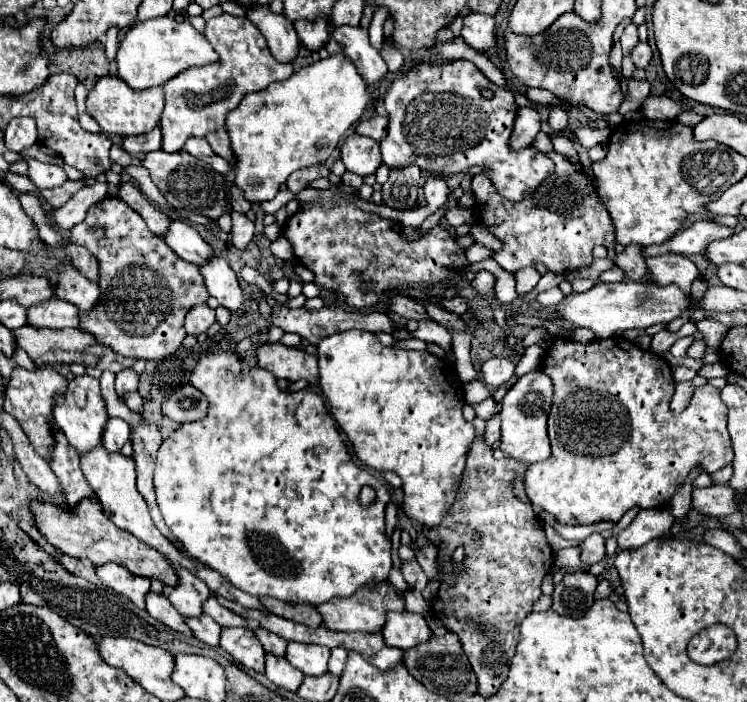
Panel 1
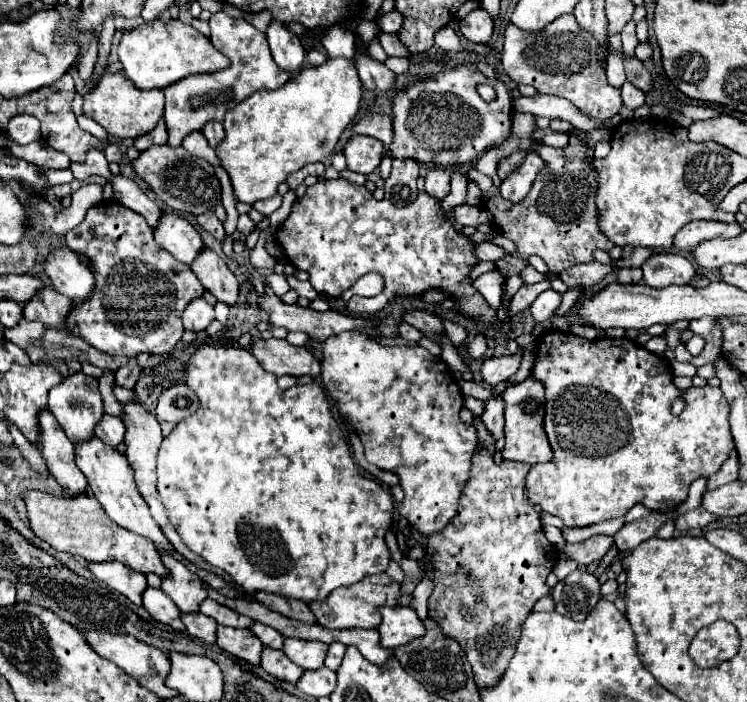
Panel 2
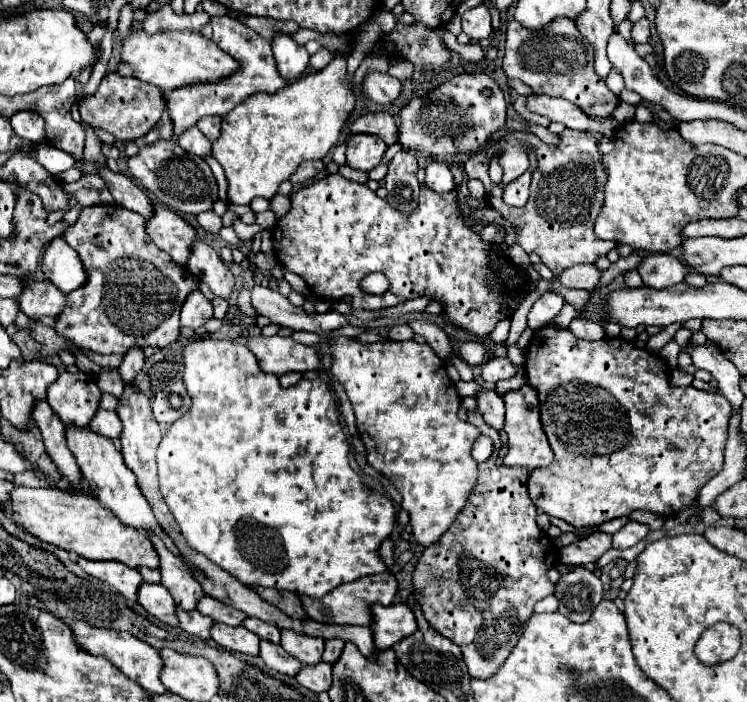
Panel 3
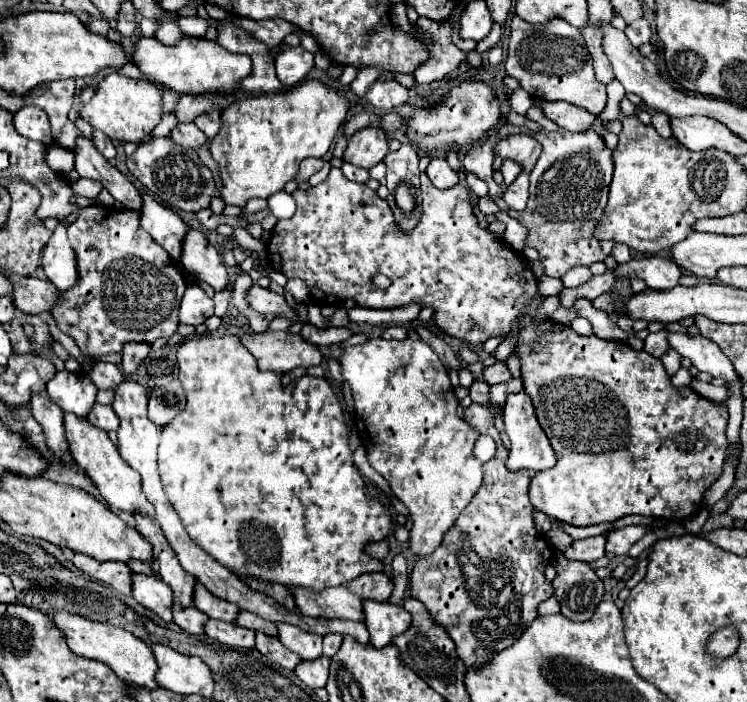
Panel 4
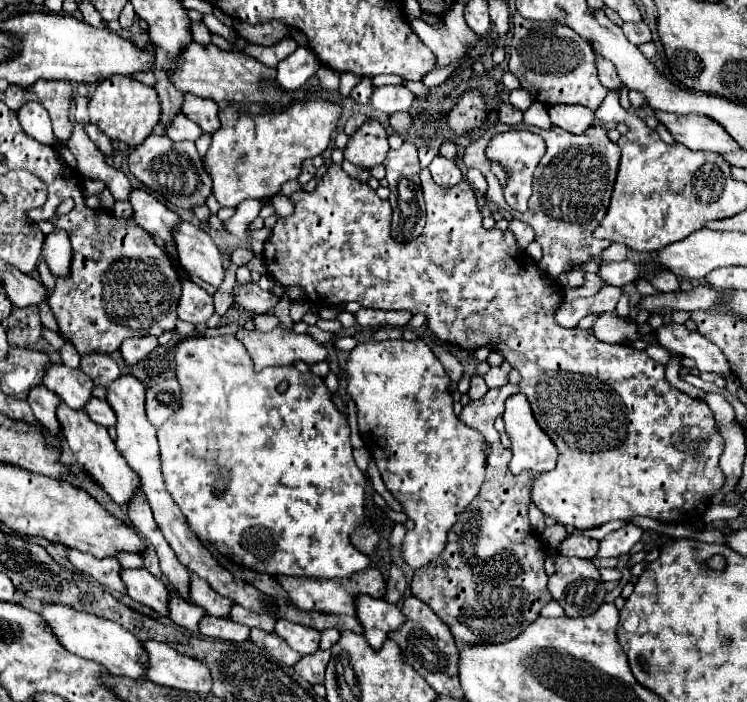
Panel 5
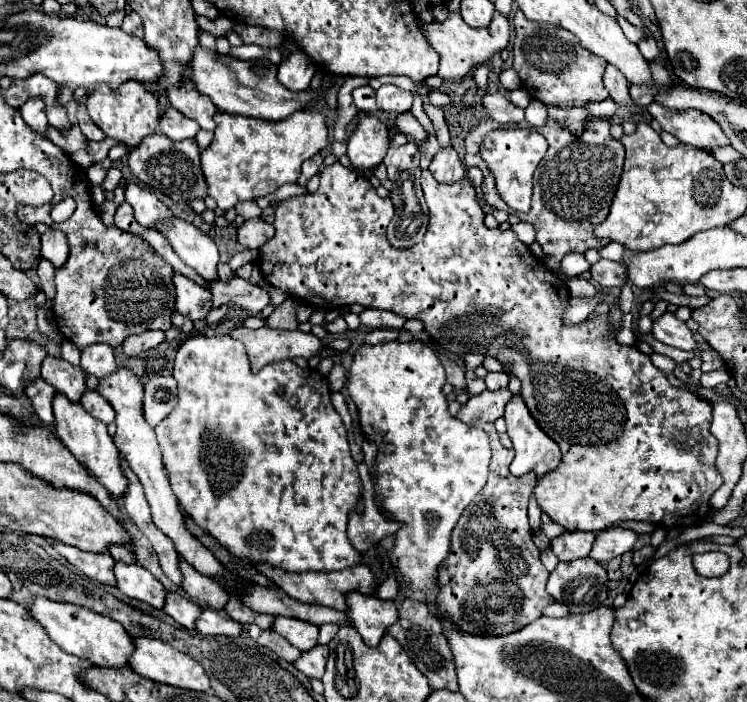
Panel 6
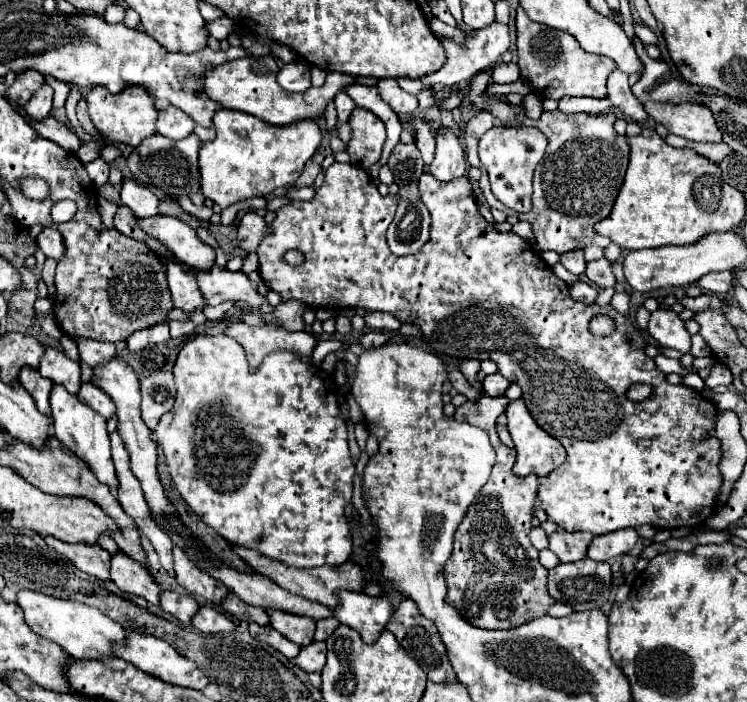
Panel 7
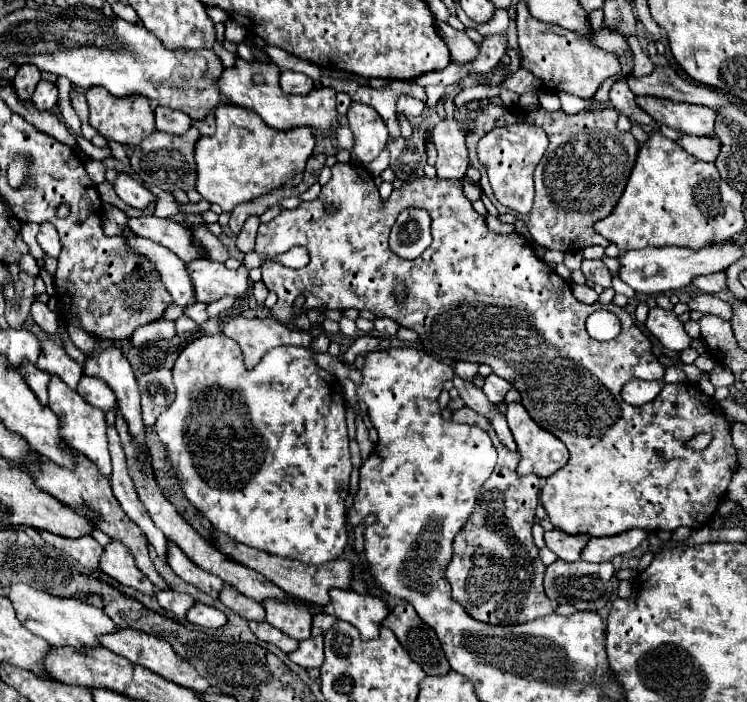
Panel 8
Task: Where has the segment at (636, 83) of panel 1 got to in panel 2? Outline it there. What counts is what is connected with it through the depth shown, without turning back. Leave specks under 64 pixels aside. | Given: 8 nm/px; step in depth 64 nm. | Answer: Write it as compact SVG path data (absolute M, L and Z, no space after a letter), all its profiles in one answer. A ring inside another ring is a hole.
M628 82L622 86L622 100L624 100L626 108L636 110L636 108L644 106L644 98L646 98L646 94L640 92L640 88L632 88L632 84L628 84Z

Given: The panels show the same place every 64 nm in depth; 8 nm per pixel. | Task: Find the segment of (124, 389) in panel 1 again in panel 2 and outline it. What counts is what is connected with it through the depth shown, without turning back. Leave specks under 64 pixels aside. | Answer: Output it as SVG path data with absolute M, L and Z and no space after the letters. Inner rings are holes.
M130 358L130 362L126 366L116 370L116 384L122 388L134 388L138 376L140 376L140 366L138 366L136 358Z

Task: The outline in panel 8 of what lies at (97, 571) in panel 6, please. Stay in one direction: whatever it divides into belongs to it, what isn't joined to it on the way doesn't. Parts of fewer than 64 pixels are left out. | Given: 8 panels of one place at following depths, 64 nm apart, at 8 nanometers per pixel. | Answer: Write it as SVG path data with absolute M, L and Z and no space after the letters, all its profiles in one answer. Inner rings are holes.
M40 532L40 536L52 544L54 548L70 554L82 568L88 570L100 570L100 556L104 554L104 548L92 538L92 536L82 536L80 540L70 540L62 538L50 532Z

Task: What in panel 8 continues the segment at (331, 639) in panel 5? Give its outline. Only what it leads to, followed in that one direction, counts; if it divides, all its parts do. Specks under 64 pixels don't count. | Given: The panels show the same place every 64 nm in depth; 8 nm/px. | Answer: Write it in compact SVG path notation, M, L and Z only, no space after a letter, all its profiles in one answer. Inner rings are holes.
M314 614L314 622L312 622L312 636L324 636L328 632L328 628L332 628L332 624L336 624L336 618L330 614Z

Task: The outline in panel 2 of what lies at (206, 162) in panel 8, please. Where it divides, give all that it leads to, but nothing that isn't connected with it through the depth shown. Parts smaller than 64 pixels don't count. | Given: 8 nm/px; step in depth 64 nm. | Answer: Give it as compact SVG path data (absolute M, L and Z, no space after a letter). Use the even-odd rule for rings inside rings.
M328 58L320 66L302 68L282 88L260 90L242 100L224 118L226 138L216 148L230 174L234 196L254 204L272 198L288 174L306 164L322 162L338 144L340 134L360 112L362 82L352 60Z

